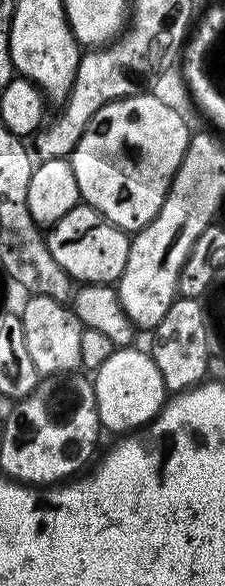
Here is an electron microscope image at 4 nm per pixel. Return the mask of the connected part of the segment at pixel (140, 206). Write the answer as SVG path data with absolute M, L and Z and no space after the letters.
M136 94L110 101L93 114L69 157L82 203L96 208L106 223L114 224L128 234L138 232L140 228L151 224L161 210L191 138L192 133L182 122L181 114L167 108L152 94Z

